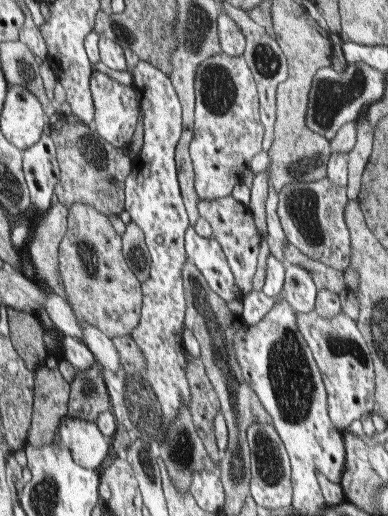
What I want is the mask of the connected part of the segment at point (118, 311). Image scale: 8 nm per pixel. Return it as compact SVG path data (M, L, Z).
M76 203L69 210L67 234L59 246L59 269L66 291L66 300L70 302L72 310L78 311L90 325L98 327L110 339L130 336L136 329L136 324L142 320L140 308L143 308L143 288L142 282L138 280L124 258L121 235L115 231L108 215L102 214L90 205Z

